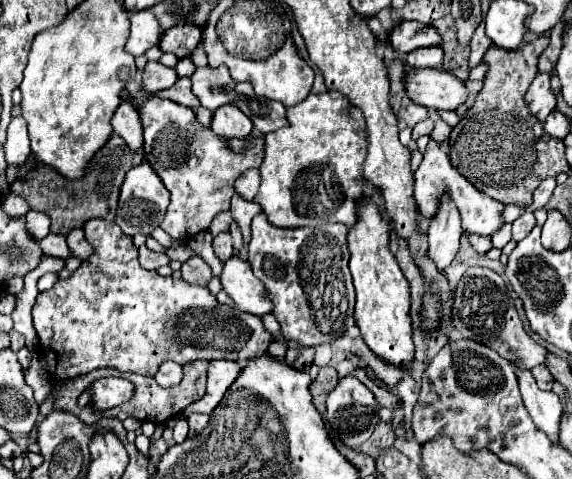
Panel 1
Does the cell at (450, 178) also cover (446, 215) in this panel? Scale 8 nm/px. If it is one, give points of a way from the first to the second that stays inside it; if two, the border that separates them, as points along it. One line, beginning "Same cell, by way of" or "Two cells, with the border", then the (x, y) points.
Two cells, with the border (430, 218), (436, 214), (438, 206), (440, 206), (441, 194), (446, 190), (457, 205), (463, 230)

